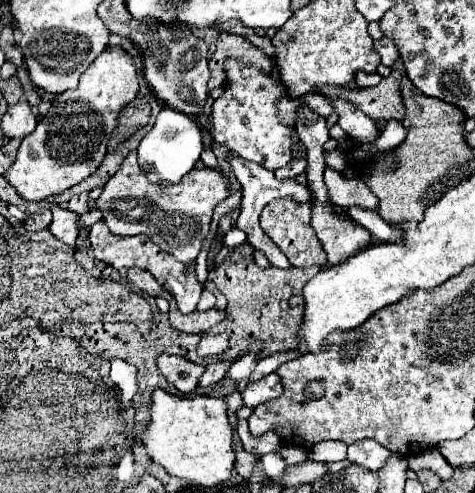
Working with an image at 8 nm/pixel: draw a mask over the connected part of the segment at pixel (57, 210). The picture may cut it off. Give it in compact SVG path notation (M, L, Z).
M53 205L53 221L51 221L51 227L49 231L61 239L63 243L67 243L69 247L75 245L75 239L77 239L77 233L79 233L79 225L77 225L77 213L69 211L69 209L63 209L61 205Z

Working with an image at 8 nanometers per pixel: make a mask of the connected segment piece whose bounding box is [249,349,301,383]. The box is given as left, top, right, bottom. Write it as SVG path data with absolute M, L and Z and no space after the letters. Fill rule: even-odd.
M291 350L283 353L276 353L271 356L258 360L253 374L249 378L249 382L255 382L274 372L280 365L294 360L301 355L299 350Z

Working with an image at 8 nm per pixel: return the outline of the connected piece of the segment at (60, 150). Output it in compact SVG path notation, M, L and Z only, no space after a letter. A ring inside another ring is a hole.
M109 47L109 49L105 49L83 71L77 89L61 93L51 103L47 115L39 119L35 131L29 133L21 141L21 147L17 151L17 159L5 171L5 179L9 181L9 185L13 185L15 191L23 199L41 201L41 199L45 199L49 195L57 195L57 193L73 187L75 183L83 181L85 177L89 177L101 165L101 161L105 157L107 141L111 137L111 131L117 125L117 115L119 115L121 107L127 105L129 101L133 101L135 95L137 95L137 91L139 91L139 83L137 83L137 71L135 71L135 63L133 63L131 55L125 49L121 49L121 47Z

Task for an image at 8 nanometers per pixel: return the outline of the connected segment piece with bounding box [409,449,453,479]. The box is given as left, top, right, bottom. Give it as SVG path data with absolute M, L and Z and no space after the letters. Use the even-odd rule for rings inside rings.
M429 449L429 451L423 451L423 453L417 453L415 457L409 459L409 467L413 471L419 471L419 469L431 469L435 471L439 477L449 477L453 475L453 467L449 467L449 463L443 461L443 455L439 455L437 449Z

